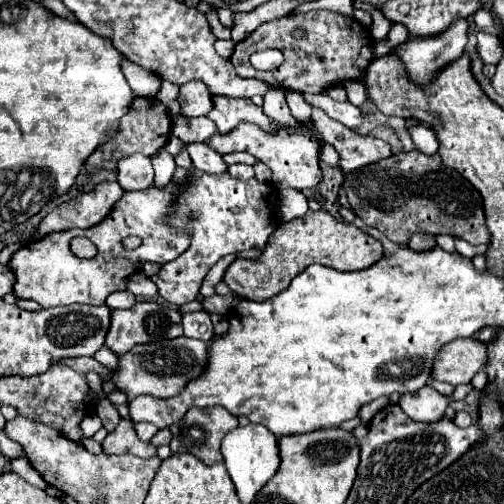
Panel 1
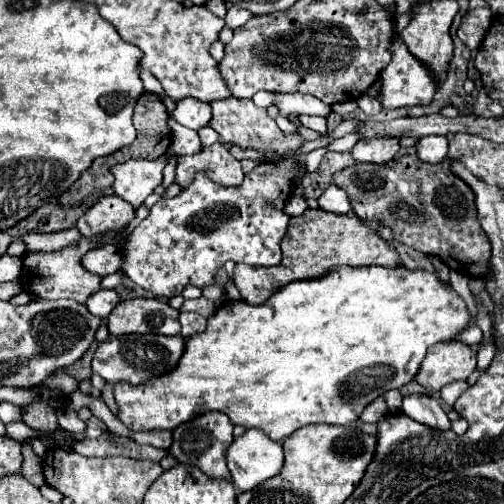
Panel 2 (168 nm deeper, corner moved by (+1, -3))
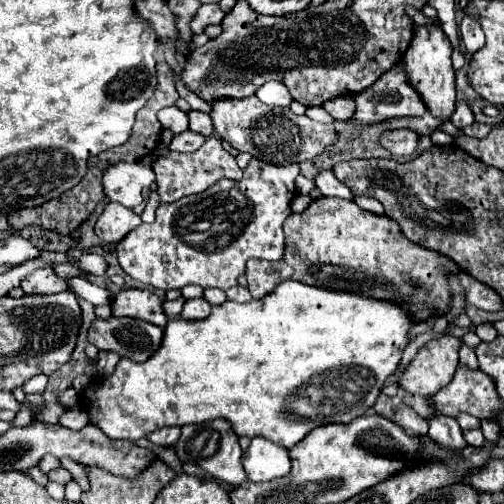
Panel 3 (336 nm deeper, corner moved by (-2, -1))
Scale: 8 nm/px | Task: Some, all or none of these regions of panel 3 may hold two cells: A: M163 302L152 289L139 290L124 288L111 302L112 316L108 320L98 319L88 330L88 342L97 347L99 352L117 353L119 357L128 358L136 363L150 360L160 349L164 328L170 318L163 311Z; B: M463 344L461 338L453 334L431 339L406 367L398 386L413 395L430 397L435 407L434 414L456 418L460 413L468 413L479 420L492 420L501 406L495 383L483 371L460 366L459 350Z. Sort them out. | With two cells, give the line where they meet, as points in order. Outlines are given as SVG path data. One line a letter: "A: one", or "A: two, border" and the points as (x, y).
A: two, border (112, 316), (131, 316), (146, 320), (163, 328)
B: two, border (459, 365), (455, 369), (450, 381), (439, 388), (431, 397)

